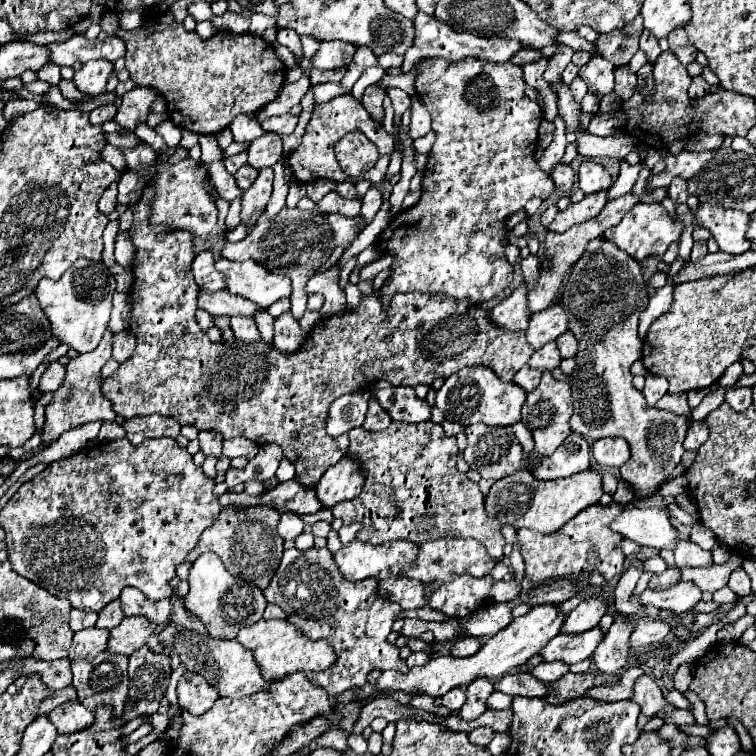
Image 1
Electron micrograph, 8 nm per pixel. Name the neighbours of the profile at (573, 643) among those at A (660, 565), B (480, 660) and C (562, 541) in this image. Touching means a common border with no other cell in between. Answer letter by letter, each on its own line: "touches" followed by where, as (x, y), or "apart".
A: apart
B: touches (548, 642)
C: apart

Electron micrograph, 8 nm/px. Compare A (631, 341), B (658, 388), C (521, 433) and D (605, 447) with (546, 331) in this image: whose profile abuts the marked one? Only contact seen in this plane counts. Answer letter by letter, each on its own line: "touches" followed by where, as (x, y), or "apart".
A: touches (565, 314)
B: apart
C: apart
D: apart

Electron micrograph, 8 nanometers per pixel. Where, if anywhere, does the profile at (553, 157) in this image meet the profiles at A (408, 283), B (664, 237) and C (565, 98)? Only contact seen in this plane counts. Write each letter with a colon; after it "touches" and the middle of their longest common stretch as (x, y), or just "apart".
A: touches (542, 169)
B: apart
C: touches (564, 121)

